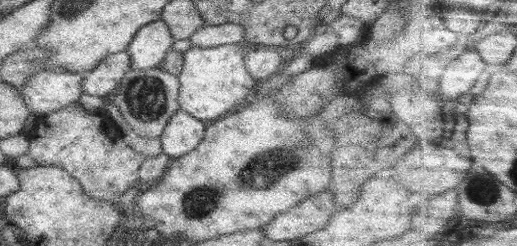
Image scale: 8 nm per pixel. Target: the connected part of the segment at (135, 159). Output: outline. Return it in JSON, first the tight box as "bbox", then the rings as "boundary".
{"bbox":[26,101,146,208],"boundary":[[[79,101],[47,116],[38,117],[35,128],[30,135],[30,145],[26,155],[39,165],[57,166],[65,169],[69,175],[75,177],[81,190],[91,199],[107,200],[119,208],[122,206],[119,197],[133,188],[140,180],[139,166],[146,159],[146,156],[131,149],[127,143],[123,143],[123,137],[107,113],[99,114],[96,112],[94,114],[79,104]]]}

